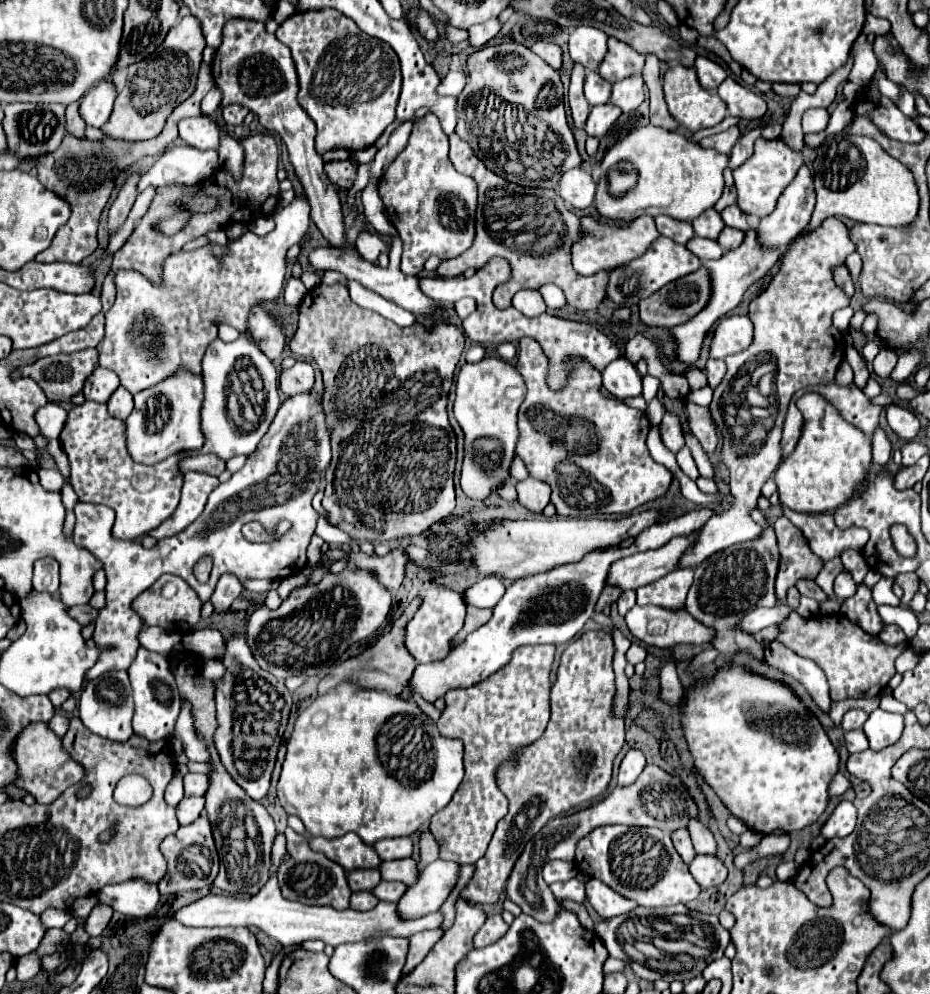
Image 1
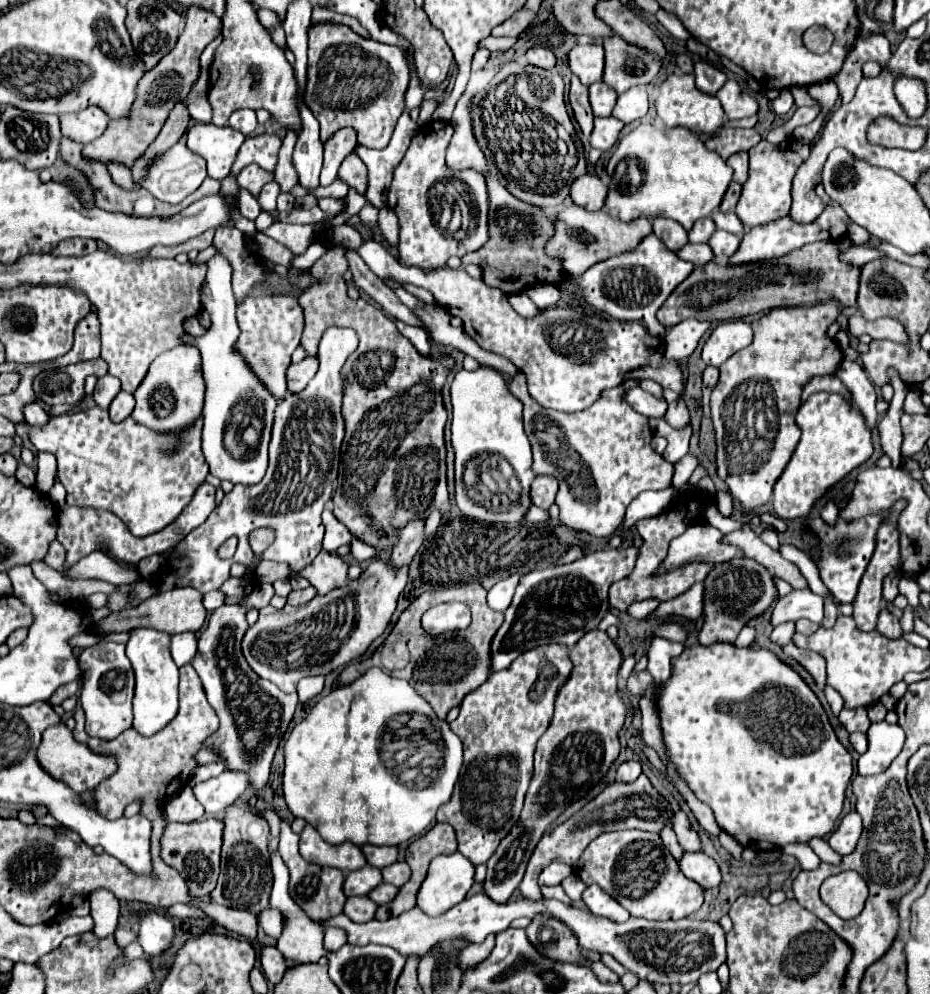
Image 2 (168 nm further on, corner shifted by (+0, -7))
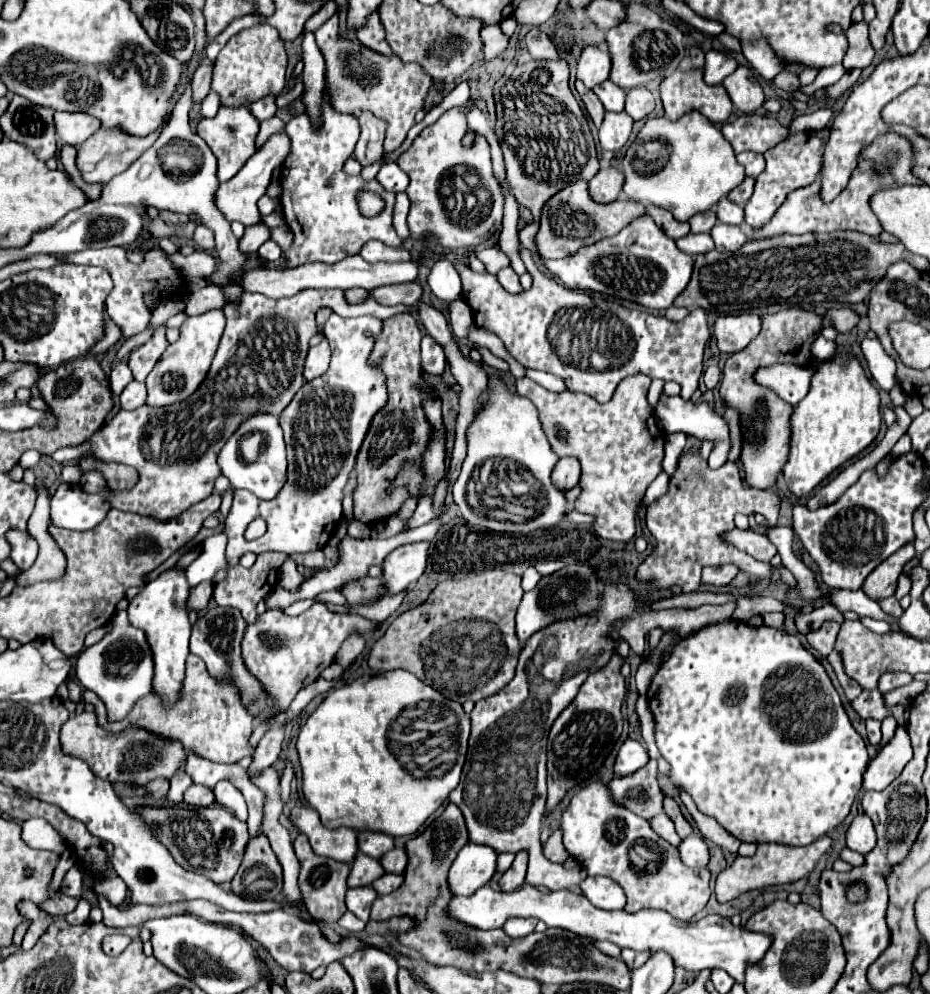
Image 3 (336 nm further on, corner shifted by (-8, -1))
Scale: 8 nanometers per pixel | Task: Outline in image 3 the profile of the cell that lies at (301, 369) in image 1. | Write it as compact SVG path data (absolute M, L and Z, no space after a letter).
M327 340L319 342L317 346L309 348L307 352L307 358L305 358L305 368L303 368L303 376L305 380L313 380L317 376L323 376L329 368L329 358L331 358L331 350L329 350L329 344Z

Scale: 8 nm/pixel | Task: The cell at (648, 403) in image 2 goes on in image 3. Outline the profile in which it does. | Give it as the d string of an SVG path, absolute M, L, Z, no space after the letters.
M661 392L659 402L655 406L655 418L661 424L661 428L665 432L683 432L683 434L691 434L699 440L713 440L715 448L709 454L707 464L711 468L719 468L723 466L723 462L727 462L727 452L729 452L729 428L725 424L725 420L713 412L713 408L707 402L687 402L681 396L667 396L665 392Z

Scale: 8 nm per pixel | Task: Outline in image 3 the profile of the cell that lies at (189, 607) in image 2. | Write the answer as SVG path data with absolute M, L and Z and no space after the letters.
M201 582L195 588L189 590L189 600L187 600L187 610L189 612L201 612L207 608L209 598L213 594L213 584L211 582Z

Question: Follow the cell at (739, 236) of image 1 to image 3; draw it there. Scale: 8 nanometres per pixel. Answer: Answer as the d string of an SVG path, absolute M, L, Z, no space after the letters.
M721 222L713 226L711 236L713 236L715 246L717 246L719 252L735 252L747 242L747 236L741 232L739 226L721 224Z

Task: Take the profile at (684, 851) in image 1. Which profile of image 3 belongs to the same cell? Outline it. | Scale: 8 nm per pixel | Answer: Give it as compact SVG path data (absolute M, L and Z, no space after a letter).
M657 814L657 816L651 820L651 826L653 826L653 830L655 830L661 838L665 838L667 842L671 842L673 846L679 846L679 844L681 844L681 838L677 836L675 826L673 826L671 818L667 818L667 814Z

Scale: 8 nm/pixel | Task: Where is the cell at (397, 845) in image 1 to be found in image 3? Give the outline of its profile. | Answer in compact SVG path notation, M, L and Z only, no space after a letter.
M359 832L359 850L371 858L383 858L385 852L393 850L393 838L387 834L375 834L375 832Z

